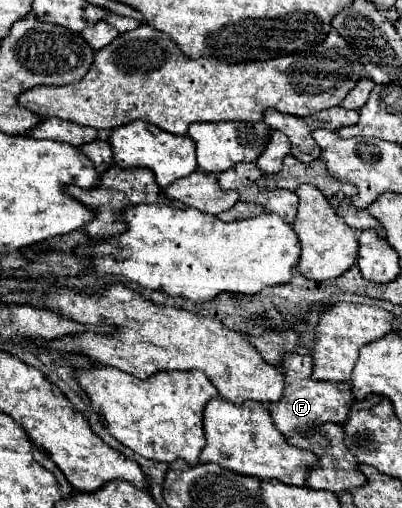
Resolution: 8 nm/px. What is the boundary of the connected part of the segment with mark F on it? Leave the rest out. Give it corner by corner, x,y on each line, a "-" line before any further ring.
289,352
283,356
279,370
285,376
285,388
281,400
267,406
277,430
283,436
303,434
313,430
323,422
337,422
343,424
349,412
349,404
353,404
353,394
347,382
317,382
311,378
311,358
307,354

